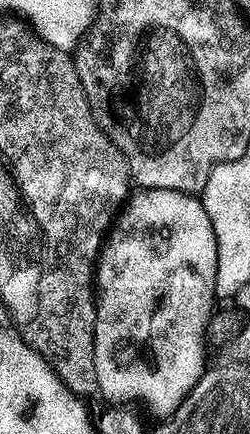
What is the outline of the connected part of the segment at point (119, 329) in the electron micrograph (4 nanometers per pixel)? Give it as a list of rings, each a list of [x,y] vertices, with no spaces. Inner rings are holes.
[[[136,188],[128,196],[124,206],[119,210],[99,251],[99,260],[95,270],[95,370],[97,371],[98,396],[103,396],[107,403],[135,403],[140,401],[149,405],[156,413],[156,418],[170,417],[180,403],[187,398],[189,391],[199,382],[205,369],[203,365],[203,349],[205,350],[205,332],[207,320],[211,318],[217,305],[215,284],[217,283],[217,239],[213,235],[213,223],[209,223],[209,215],[205,211],[202,200],[198,196],[169,191],[168,189]]]

